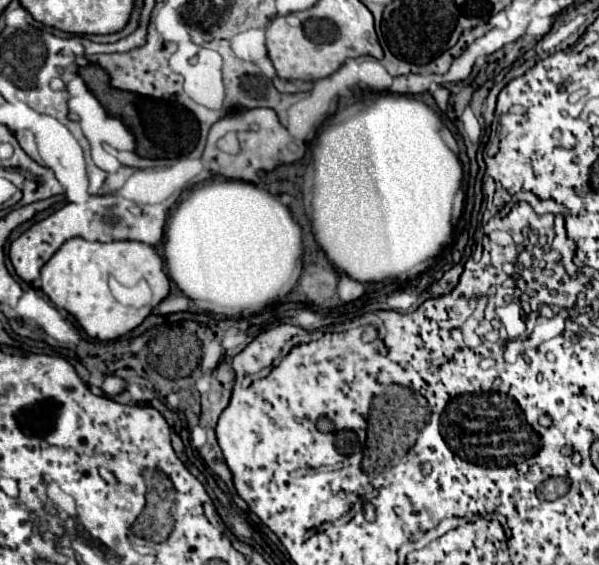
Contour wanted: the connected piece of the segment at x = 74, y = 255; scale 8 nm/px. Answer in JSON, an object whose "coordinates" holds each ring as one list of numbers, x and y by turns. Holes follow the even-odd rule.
{"coordinates":[[70,238,62,248,44,264,40,272,41,290,58,306,70,312,84,332,100,342,116,340,150,314,150,310,168,296,170,280,164,274,164,262,158,252,144,242,118,240,118,242,88,242,84,238],[108,276,114,276,124,286,134,286,138,280,146,280,152,288,152,302,144,308,132,308,120,304,108,288]]}

